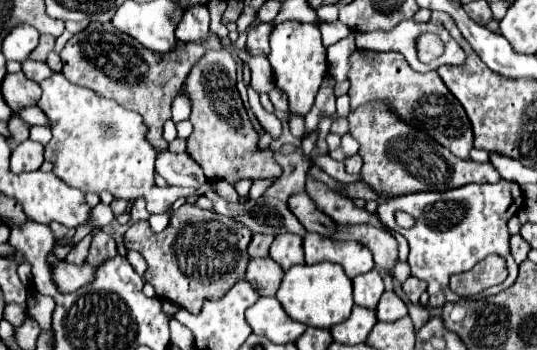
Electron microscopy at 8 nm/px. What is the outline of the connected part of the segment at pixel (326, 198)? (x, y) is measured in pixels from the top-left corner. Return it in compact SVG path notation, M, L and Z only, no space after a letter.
M307 179L307 185L305 185L305 191L307 195L311 195L311 199L317 203L317 207L327 213L337 225L343 225L343 227L349 227L349 225L359 225L359 223L371 223L375 227L381 227L381 229L387 229L377 215L365 211L365 209L357 209L349 199L341 197L339 193L331 191L329 187L325 187L323 183L315 181L315 179Z

